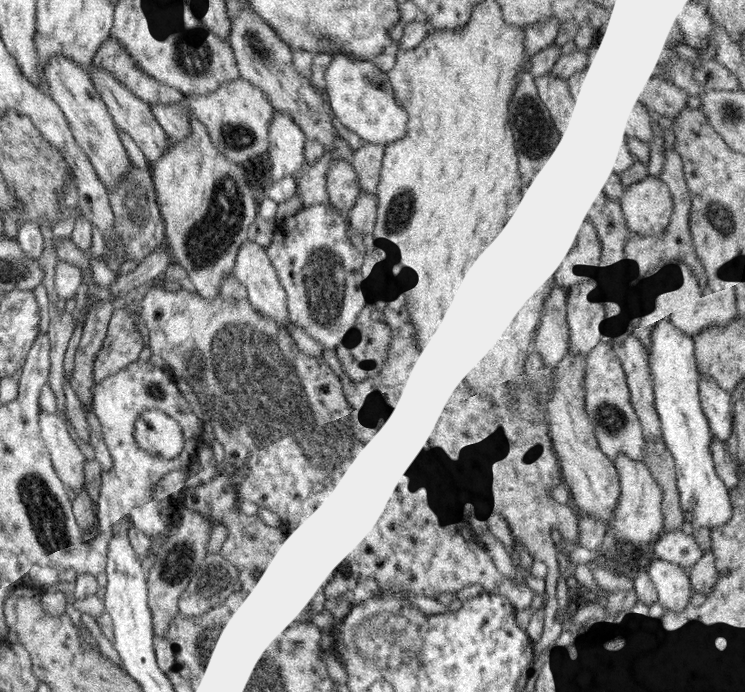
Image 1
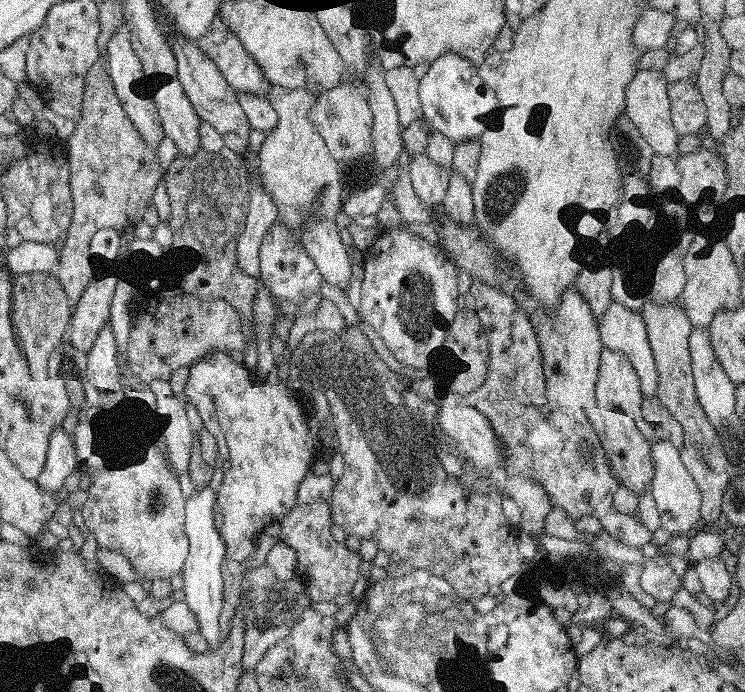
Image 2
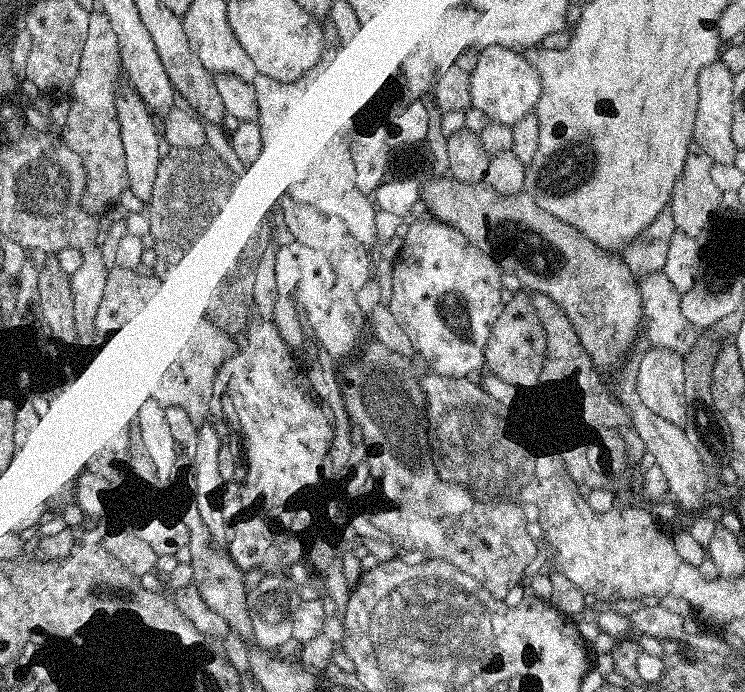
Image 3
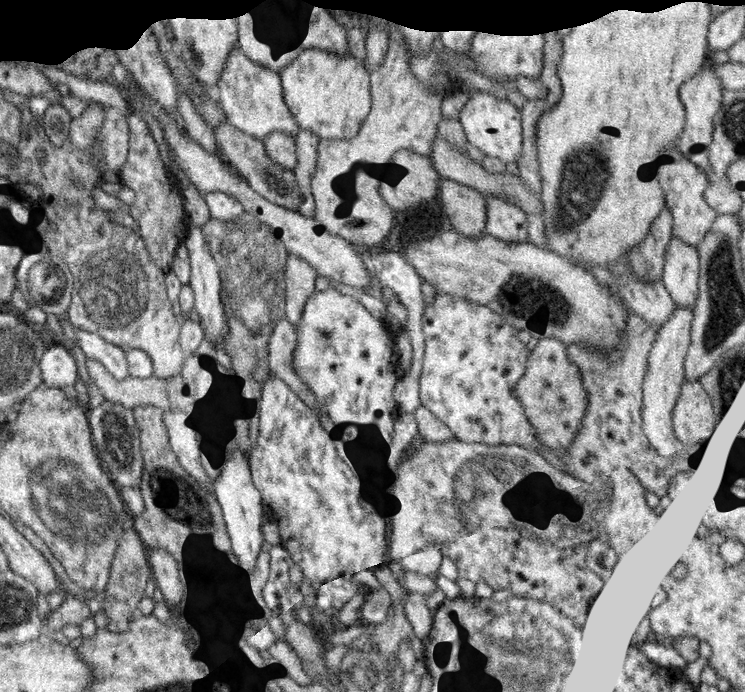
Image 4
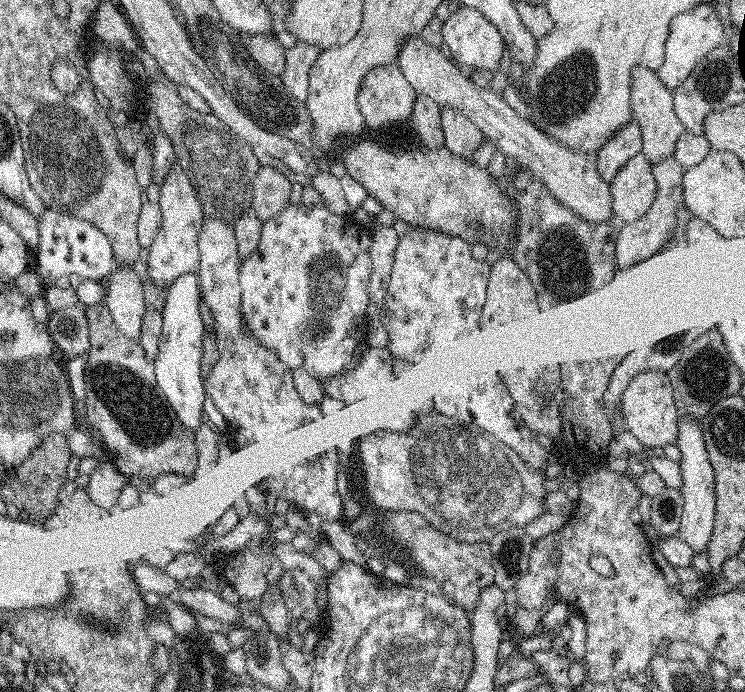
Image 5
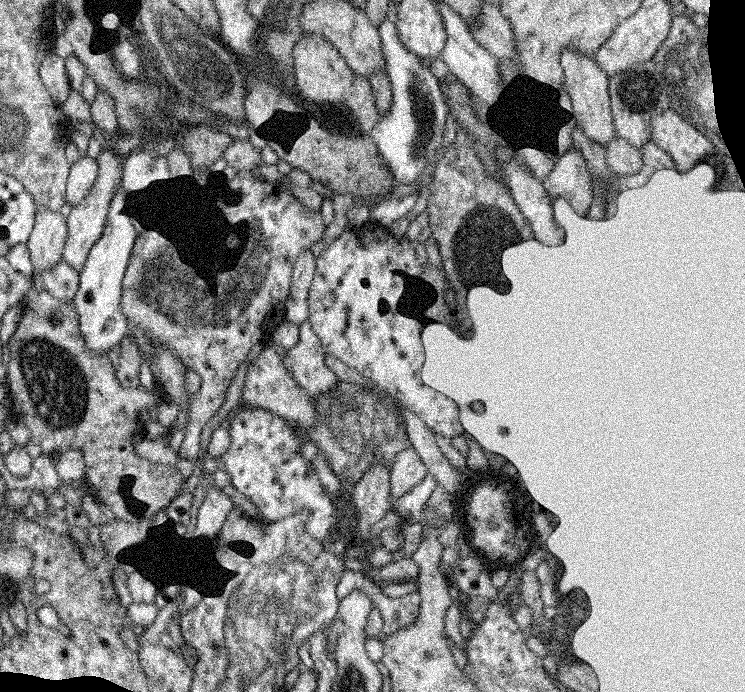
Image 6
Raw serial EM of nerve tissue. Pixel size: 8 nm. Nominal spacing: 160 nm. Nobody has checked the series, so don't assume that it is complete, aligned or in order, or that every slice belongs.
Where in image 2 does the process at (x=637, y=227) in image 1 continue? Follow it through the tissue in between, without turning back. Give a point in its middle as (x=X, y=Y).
(x=705, y=179)

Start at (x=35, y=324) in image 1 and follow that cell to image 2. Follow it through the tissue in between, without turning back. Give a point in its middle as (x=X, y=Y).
(x=93, y=314)

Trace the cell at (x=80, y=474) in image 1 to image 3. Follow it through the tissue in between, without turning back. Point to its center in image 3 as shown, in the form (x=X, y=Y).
(x=156, y=434)

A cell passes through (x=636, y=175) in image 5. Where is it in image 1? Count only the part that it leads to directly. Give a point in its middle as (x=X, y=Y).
(x=586, y=316)

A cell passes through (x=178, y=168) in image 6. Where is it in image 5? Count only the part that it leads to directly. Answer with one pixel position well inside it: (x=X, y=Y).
(x=248, y=230)

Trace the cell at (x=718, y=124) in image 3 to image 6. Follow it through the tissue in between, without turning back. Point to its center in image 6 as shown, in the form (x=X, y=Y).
(x=636, y=40)

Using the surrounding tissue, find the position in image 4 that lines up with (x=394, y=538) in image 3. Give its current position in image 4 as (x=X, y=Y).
(x=471, y=585)

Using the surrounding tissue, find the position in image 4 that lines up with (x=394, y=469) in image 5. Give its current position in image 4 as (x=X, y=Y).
(x=441, y=510)

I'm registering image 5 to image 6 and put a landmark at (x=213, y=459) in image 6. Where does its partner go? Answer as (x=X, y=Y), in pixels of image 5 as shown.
(x=322, y=522)

